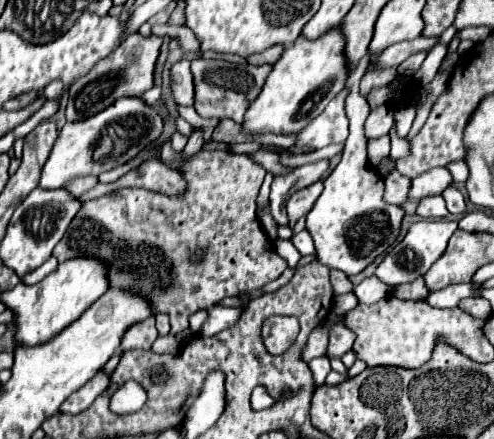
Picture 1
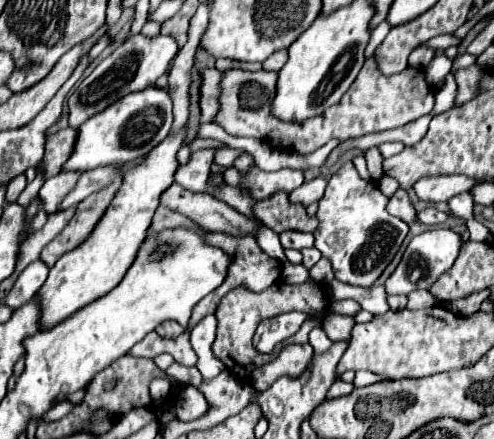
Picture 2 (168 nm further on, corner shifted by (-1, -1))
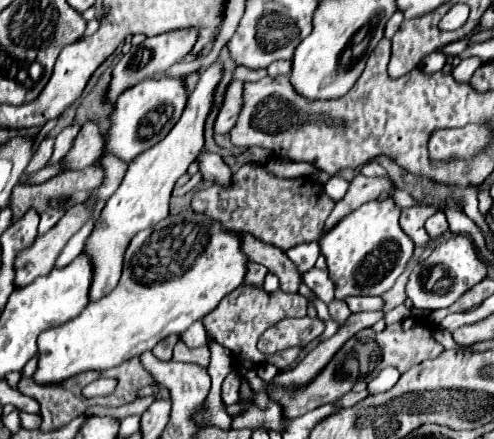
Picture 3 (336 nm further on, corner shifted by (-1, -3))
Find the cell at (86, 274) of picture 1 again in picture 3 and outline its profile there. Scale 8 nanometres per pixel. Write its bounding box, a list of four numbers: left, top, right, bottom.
[86,63,224,301]

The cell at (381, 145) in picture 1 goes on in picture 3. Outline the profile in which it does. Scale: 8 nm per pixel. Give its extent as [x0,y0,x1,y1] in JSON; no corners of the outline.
[360,161,386,177]

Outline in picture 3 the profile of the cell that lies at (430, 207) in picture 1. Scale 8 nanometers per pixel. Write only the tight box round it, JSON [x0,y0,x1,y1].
[426,211,448,237]

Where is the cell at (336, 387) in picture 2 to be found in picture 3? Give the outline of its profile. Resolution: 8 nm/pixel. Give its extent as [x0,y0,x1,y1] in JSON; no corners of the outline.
[336,391,368,407]

